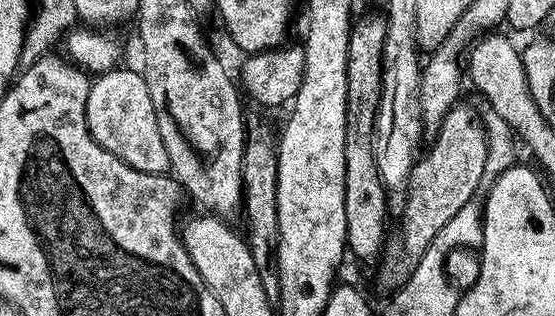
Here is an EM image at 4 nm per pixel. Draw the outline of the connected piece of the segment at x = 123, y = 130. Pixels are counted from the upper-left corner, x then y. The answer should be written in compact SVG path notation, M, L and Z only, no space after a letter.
M114 69L98 74L92 80L85 106L85 116L93 139L108 151L113 151L125 163L140 171L165 173L170 170L169 154L159 133L155 105L145 84L144 74Z

